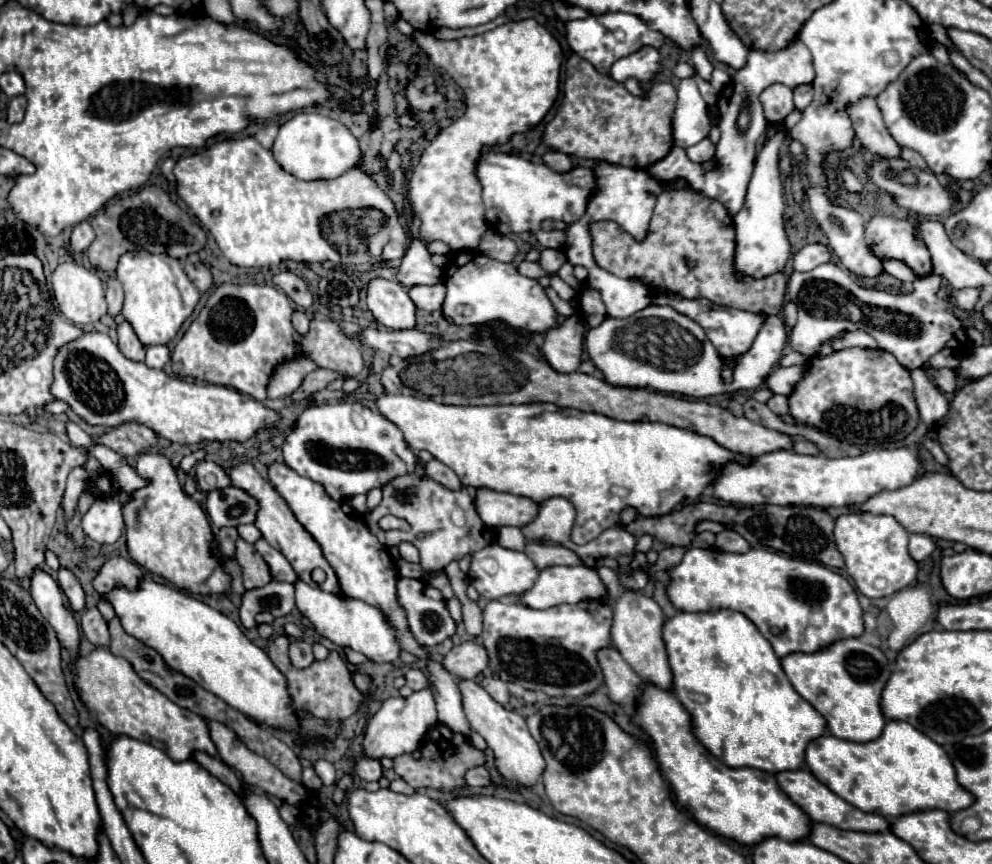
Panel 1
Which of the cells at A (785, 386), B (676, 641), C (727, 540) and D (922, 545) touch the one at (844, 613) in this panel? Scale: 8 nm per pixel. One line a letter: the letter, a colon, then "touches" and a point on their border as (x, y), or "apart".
A: apart
B: touches (746, 617)
C: touches (731, 551)
D: apart

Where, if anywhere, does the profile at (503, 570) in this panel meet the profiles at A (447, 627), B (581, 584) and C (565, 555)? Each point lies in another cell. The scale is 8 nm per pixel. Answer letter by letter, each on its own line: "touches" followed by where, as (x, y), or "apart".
A: apart
B: touches (532, 584)
C: touches (530, 559)

